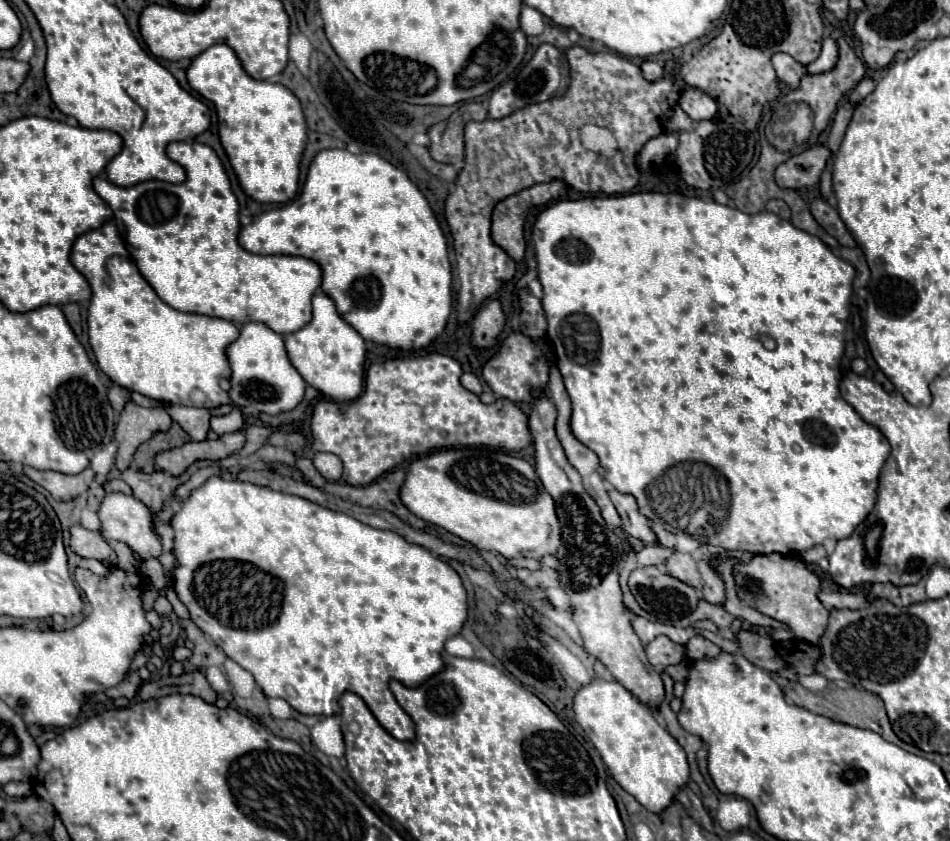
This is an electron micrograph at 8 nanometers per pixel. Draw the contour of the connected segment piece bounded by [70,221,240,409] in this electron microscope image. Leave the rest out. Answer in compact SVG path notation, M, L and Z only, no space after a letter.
M112 221L80 235L74 243L70 259L92 287L92 299L88 307L88 337L100 369L116 385L128 391L142 393L166 405L172 403L172 405L214 409L232 403L228 391L224 389L224 381L228 381L232 375L226 357L226 347L238 339L240 335L238 325L226 319L184 313L166 305L138 271L118 233L118 227Z

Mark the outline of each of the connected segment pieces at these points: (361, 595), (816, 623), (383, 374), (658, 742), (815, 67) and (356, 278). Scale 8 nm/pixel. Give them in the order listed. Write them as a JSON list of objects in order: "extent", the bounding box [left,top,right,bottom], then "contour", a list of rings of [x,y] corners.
[{"extent":[172,475,468,741],"contour":[[[218,475],[210,477],[202,487],[194,489],[192,495],[182,503],[182,509],[172,517],[174,527],[174,555],[178,559],[178,569],[174,571],[174,589],[178,591],[180,601],[188,607],[192,621],[212,637],[212,641],[222,647],[222,651],[234,659],[238,665],[242,665],[246,671],[250,671],[256,679],[256,683],[262,687],[266,697],[282,697],[286,699],[296,711],[304,715],[332,715],[340,711],[338,699],[344,691],[352,691],[364,699],[364,703],[370,707],[374,717],[380,721],[380,725],[394,735],[400,741],[412,741],[414,739],[414,723],[408,717],[408,713],[398,705],[394,699],[388,681],[396,679],[402,685],[418,687],[426,679],[438,675],[444,669],[440,653],[444,651],[444,643],[458,635],[464,627],[464,621],[468,617],[468,601],[466,601],[466,589],[462,585],[460,575],[440,557],[434,557],[428,549],[422,545],[408,543],[404,537],[392,533],[374,529],[370,525],[364,525],[356,521],[354,517],[348,517],[344,513],[330,511],[322,505],[316,505],[304,497],[280,493],[268,487],[260,487],[254,483],[242,483],[242,481],[226,481]]]},{"extent":[734,553,828,645],"contour":[[[780,553],[770,555],[754,555],[750,561],[740,561],[734,565],[736,569],[736,589],[740,599],[760,613],[786,623],[796,639],[802,639],[810,645],[818,645],[826,625],[828,611],[818,601],[816,593],[820,591],[818,577],[804,567],[802,561],[794,557],[784,557]]]},{"extent":[310,353,530,485],"contour":[[[430,353],[416,355],[408,359],[388,359],[384,363],[374,363],[366,373],[364,395],[356,401],[336,403],[336,401],[318,401],[312,411],[310,431],[312,431],[312,449],[328,451],[342,459],[344,475],[342,479],[350,485],[368,485],[376,477],[384,475],[392,467],[400,465],[404,459],[424,455],[432,449],[442,447],[462,447],[462,445],[490,445],[506,451],[520,451],[530,445],[528,435],[528,417],[524,411],[508,401],[496,399],[494,405],[484,405],[478,395],[470,393],[460,385],[462,367],[446,355]]]},{"extent":[574,677,688,811],"contour":[[[594,677],[574,695],[574,715],[578,725],[590,737],[610,775],[648,811],[666,809],[680,787],[688,783],[688,761],[680,743],[656,721],[650,707],[638,701],[618,681]]]},{"extent":[806,37,838,73],"contour":[[[828,37],[822,41],[819,57],[806,67],[806,71],[808,73],[824,73],[824,71],[830,71],[836,65],[836,61],[838,61],[838,45],[835,45],[835,42],[832,45],[832,39]]]},{"extent":[240,149,452,349],"contour":[[[346,149],[320,151],[302,193],[276,209],[260,213],[240,231],[240,245],[258,255],[300,255],[320,263],[322,289],[336,301],[338,313],[366,339],[394,349],[422,349],[438,337],[452,311],[452,269],[446,237],[438,219],[410,177],[374,153],[354,155]]]}]

